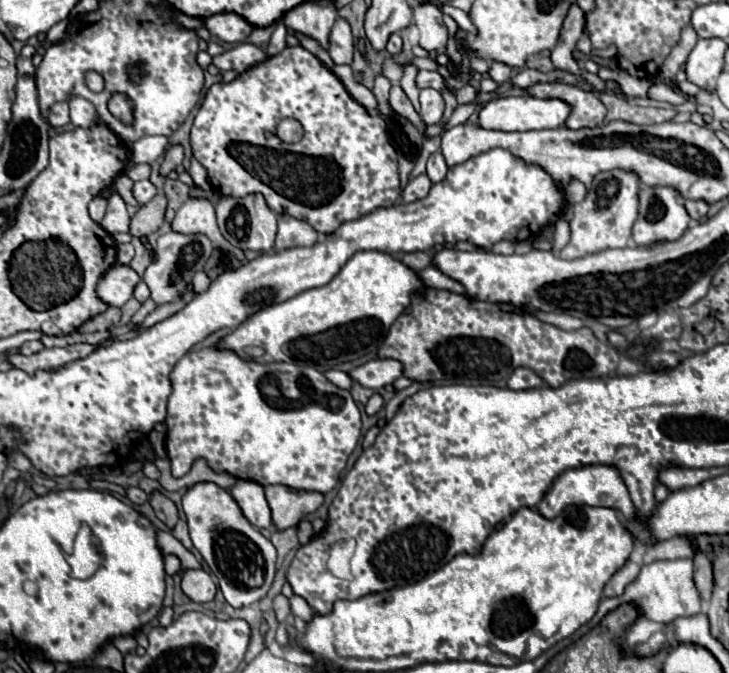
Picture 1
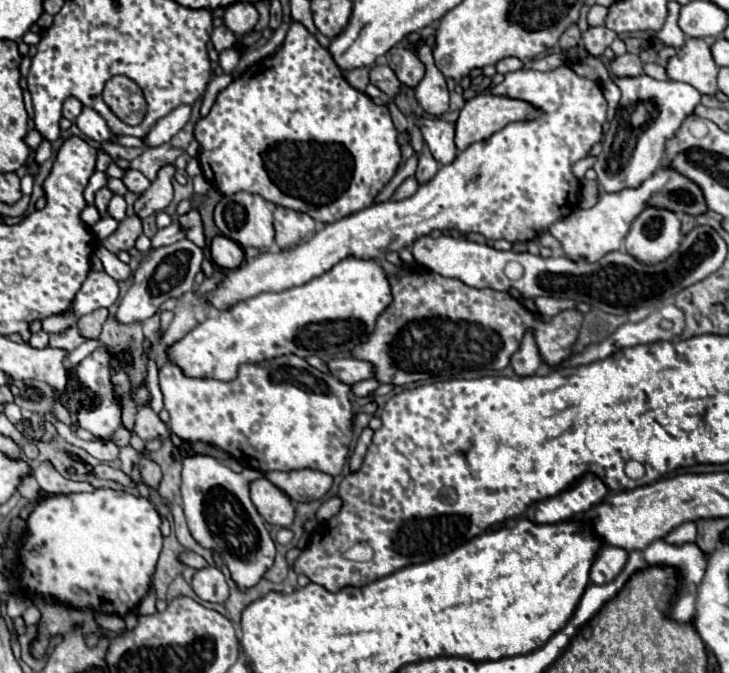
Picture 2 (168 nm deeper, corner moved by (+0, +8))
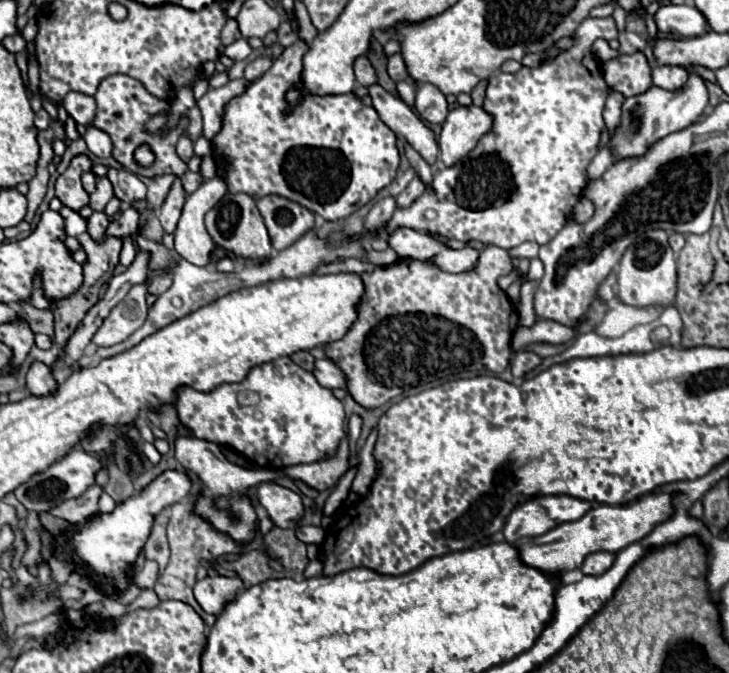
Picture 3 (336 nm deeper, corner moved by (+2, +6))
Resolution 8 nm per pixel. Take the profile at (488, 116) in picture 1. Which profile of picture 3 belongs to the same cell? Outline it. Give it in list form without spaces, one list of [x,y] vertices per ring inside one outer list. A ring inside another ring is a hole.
[[[458,106],[454,108],[442,124],[438,136],[440,162],[444,166],[454,166],[460,162],[476,142],[492,128],[492,118],[484,114],[478,106]]]

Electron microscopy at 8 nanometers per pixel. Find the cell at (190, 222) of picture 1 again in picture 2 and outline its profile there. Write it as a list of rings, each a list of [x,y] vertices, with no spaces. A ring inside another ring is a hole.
[[[174,220],[170,226],[166,226],[166,228],[162,228],[162,230],[156,232],[156,236],[152,238],[152,248],[174,244],[174,240],[182,240],[182,238],[186,238],[186,232],[180,226],[180,222]]]

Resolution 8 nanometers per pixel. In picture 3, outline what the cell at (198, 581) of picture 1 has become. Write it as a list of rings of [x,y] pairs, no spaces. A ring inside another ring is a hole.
[[[206,576],[204,580],[198,580],[194,586],[194,598],[202,606],[206,614],[220,614],[220,606],[232,598],[232,594],[240,592],[242,580],[240,578],[226,578],[226,576]]]

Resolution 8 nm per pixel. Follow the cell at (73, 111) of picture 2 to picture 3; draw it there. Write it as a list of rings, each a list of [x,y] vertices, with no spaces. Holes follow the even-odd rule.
[[[68,92],[64,98],[64,108],[78,124],[92,124],[96,116],[96,100],[88,94]]]

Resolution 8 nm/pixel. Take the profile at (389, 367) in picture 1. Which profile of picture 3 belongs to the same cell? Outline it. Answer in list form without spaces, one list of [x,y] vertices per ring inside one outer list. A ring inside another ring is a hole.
[[[328,358],[316,360],[312,374],[316,376],[316,380],[318,380],[324,388],[330,388],[330,390],[334,390],[334,388],[344,388],[344,374],[340,374],[340,368],[338,368],[334,362],[330,362]]]

